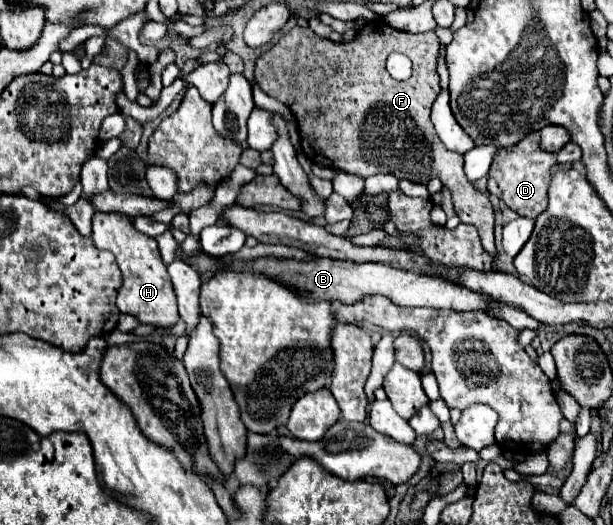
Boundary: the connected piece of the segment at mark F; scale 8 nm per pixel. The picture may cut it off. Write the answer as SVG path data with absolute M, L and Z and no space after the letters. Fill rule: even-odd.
M372 21L366 23L352 41L348 43L334 42L322 39L310 29L310 27L292 27L286 35L280 37L280 41L262 53L256 59L254 77L264 93L270 97L276 97L296 117L298 133L300 133L300 145L306 157L322 167L330 167L336 171L354 173L360 177L370 177L376 173L392 173L396 179L408 179L422 183L422 177L426 177L426 159L428 169L432 177L438 177L452 194L454 211L460 217L462 223L472 223L482 239L482 247L496 257L494 247L494 209L486 195L474 189L474 185L466 179L462 165L464 159L460 153L452 153L444 147L444 143L438 139L434 125L430 121L430 107L440 91L438 85L438 73L436 73L436 57L438 57L438 37L434 31L426 33L406 33L396 31L388 27L386 23L374 25ZM390 53L404 53L414 63L414 73L408 81L396 81L386 71L386 59Z

